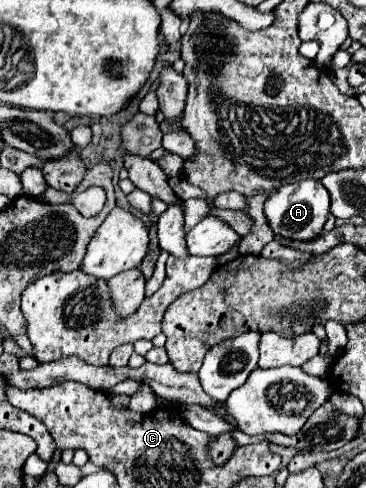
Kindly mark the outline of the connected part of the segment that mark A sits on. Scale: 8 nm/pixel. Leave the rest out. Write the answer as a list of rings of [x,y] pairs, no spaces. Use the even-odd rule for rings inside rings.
[[[304,180],[298,184],[282,186],[280,190],[272,192],[264,204],[264,214],[268,218],[272,232],[286,240],[310,240],[320,236],[328,212],[330,212],[328,190],[322,186],[320,180]]]

